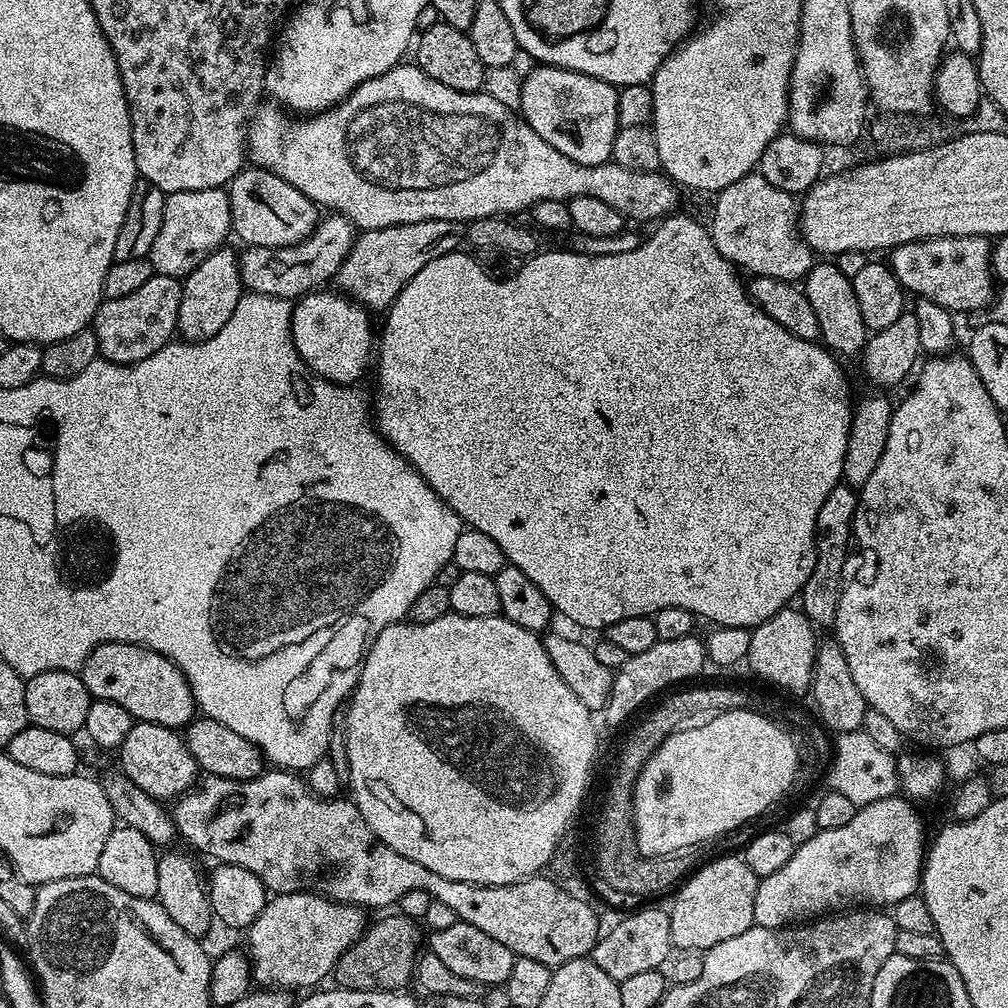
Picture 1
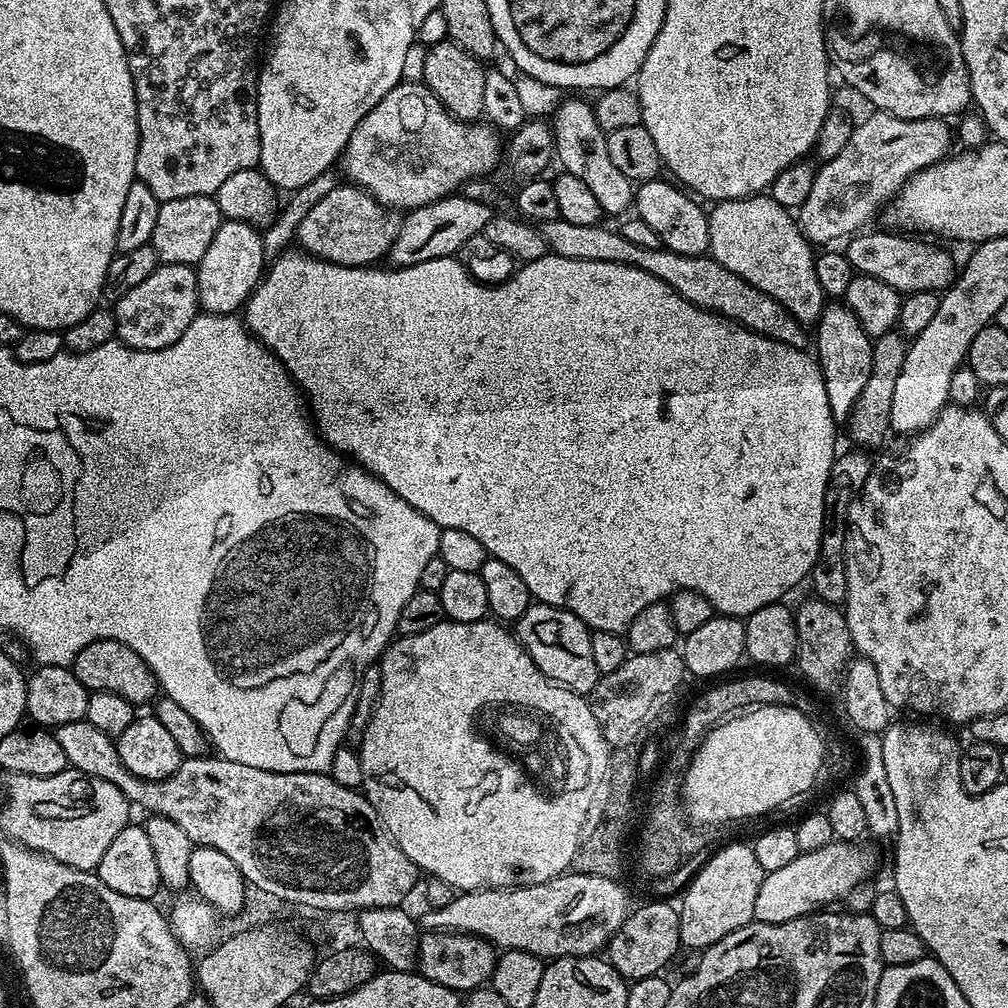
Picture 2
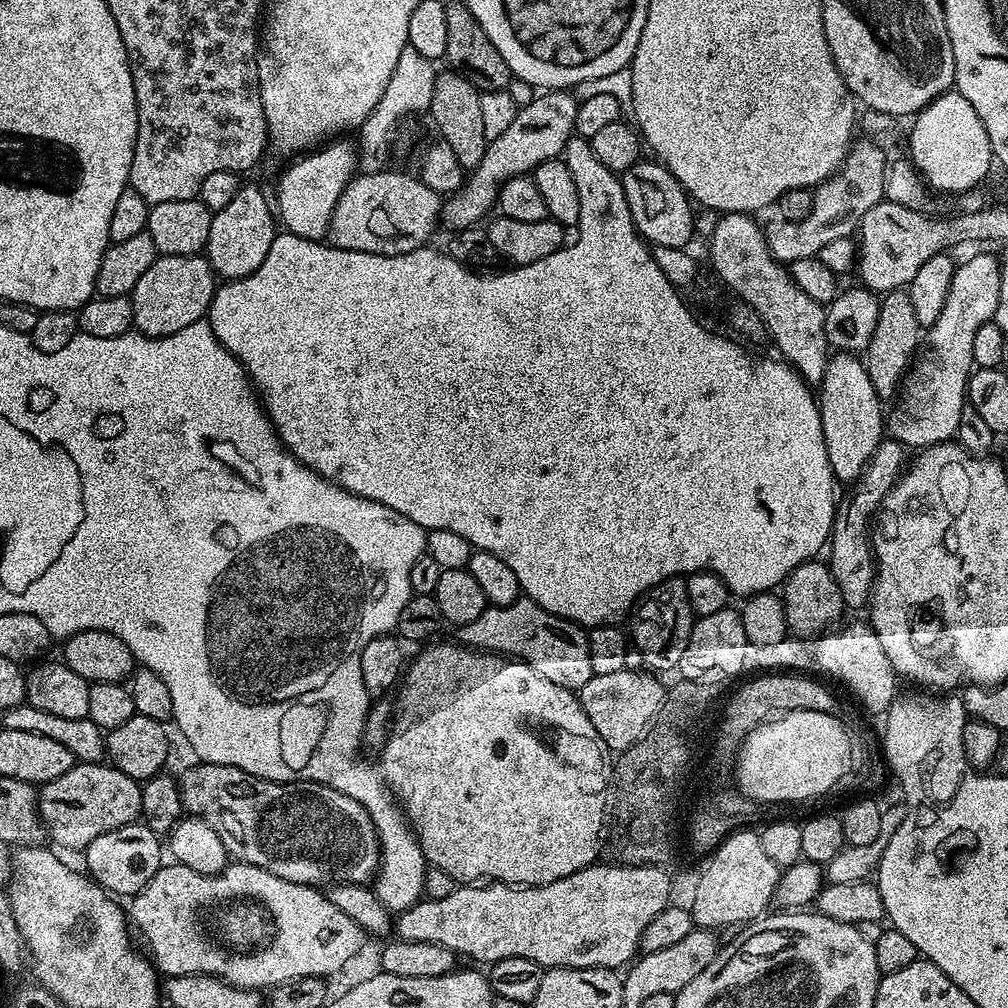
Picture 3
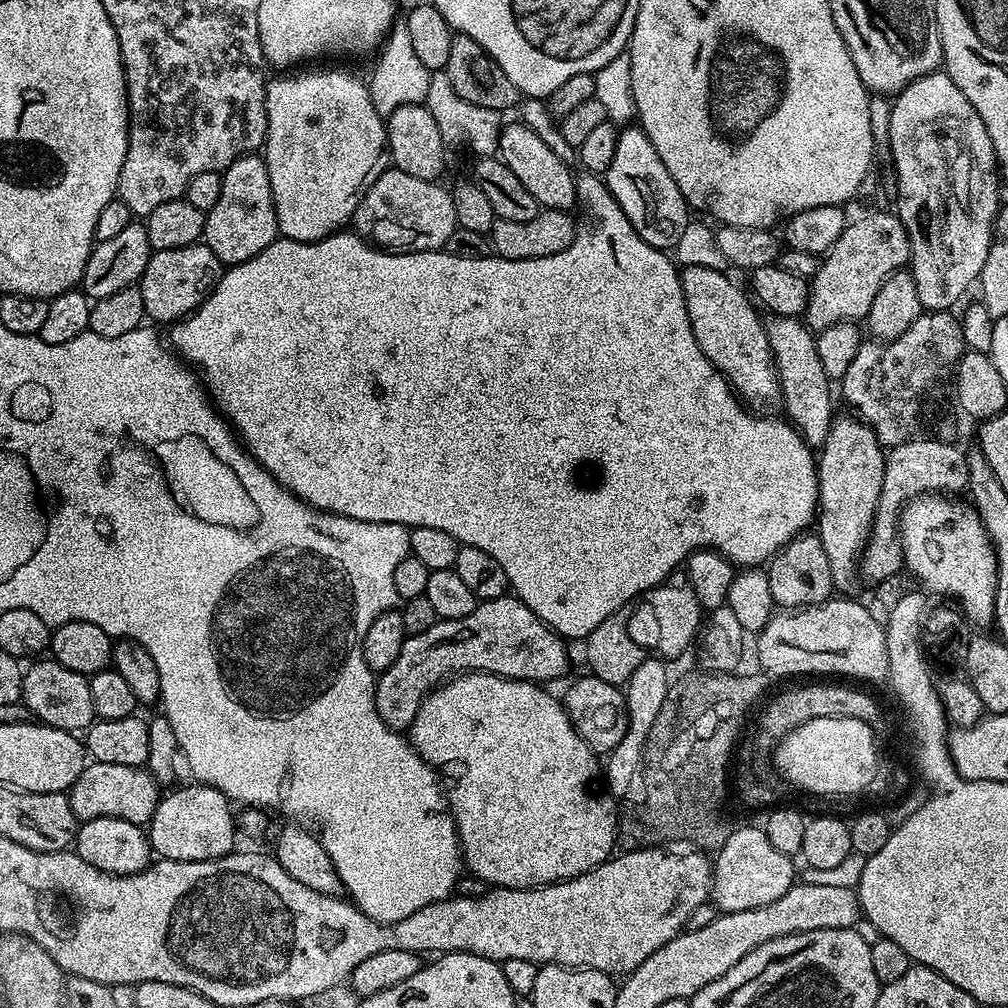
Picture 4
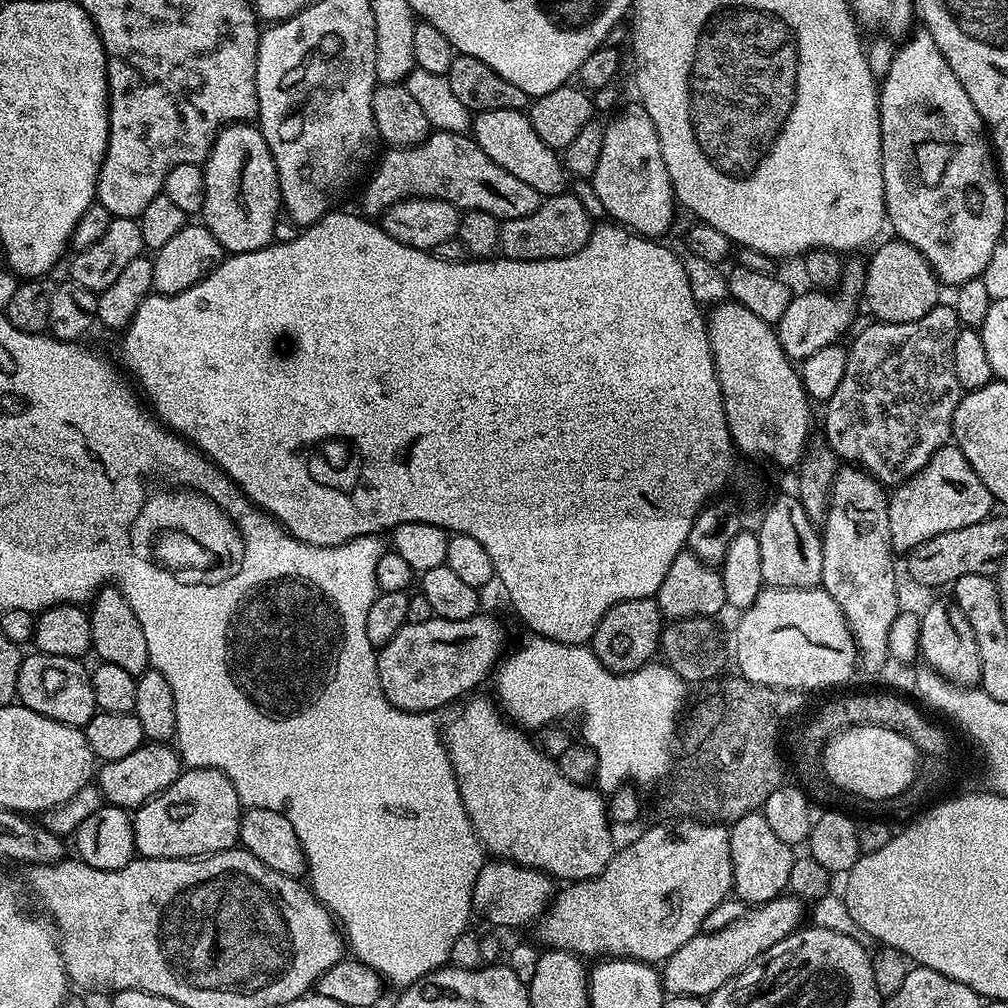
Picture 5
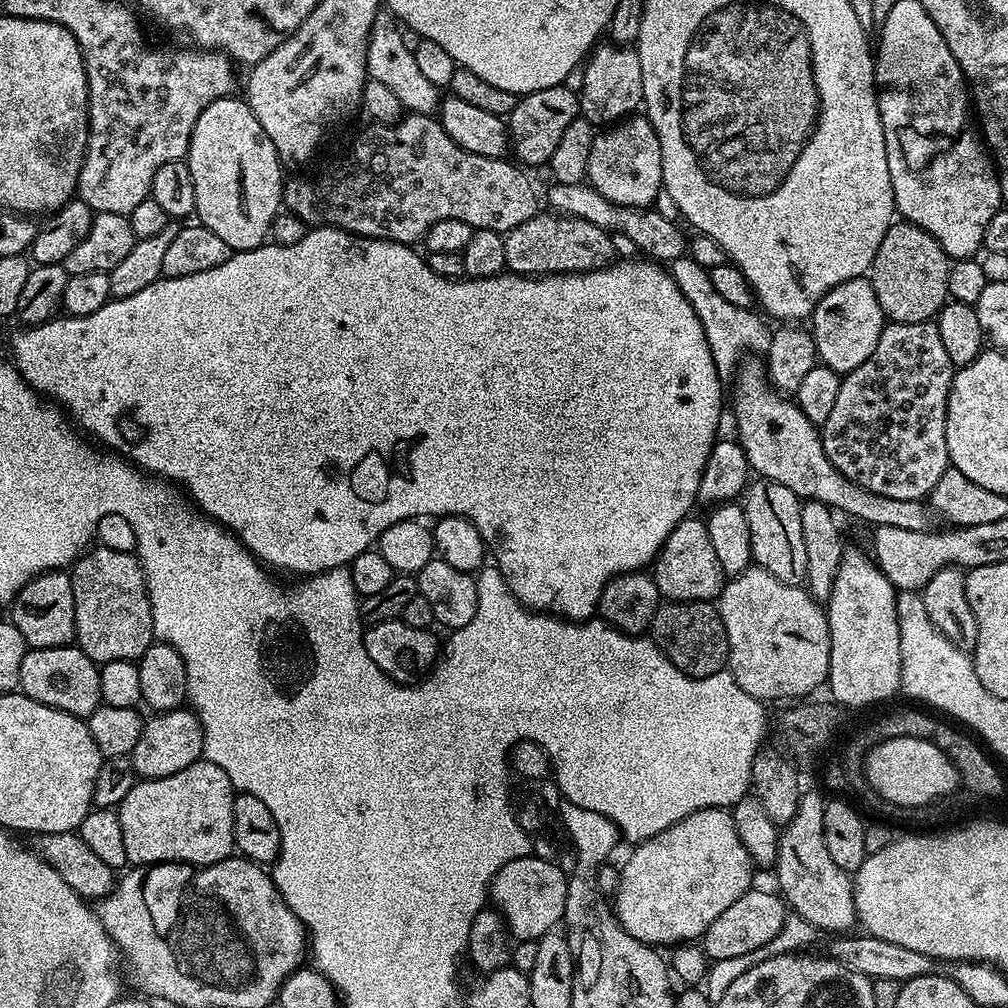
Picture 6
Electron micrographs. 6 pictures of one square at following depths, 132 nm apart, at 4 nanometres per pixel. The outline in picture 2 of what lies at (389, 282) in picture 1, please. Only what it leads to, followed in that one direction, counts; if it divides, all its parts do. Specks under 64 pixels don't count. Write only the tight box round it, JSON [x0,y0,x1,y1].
[387,194,494,268]

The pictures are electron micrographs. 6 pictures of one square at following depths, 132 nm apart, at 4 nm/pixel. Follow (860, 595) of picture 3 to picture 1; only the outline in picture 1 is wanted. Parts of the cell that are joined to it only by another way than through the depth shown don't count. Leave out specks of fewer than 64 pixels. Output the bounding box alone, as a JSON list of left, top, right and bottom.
[798,482,858,626]

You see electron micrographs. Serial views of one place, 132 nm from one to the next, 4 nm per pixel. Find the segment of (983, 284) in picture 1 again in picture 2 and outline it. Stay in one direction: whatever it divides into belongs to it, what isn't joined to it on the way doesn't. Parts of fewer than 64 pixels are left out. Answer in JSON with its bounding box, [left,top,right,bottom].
[846,231,958,294]

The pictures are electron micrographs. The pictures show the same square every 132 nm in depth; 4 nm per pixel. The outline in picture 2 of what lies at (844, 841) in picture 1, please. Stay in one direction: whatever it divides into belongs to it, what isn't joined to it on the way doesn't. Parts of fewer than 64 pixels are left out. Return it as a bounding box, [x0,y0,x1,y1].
[754,842,872,924]

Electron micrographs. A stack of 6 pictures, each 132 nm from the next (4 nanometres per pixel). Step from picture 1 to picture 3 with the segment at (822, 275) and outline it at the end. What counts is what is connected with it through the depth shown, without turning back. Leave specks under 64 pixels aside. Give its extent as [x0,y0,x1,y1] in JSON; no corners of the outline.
[818,352,886,482]

